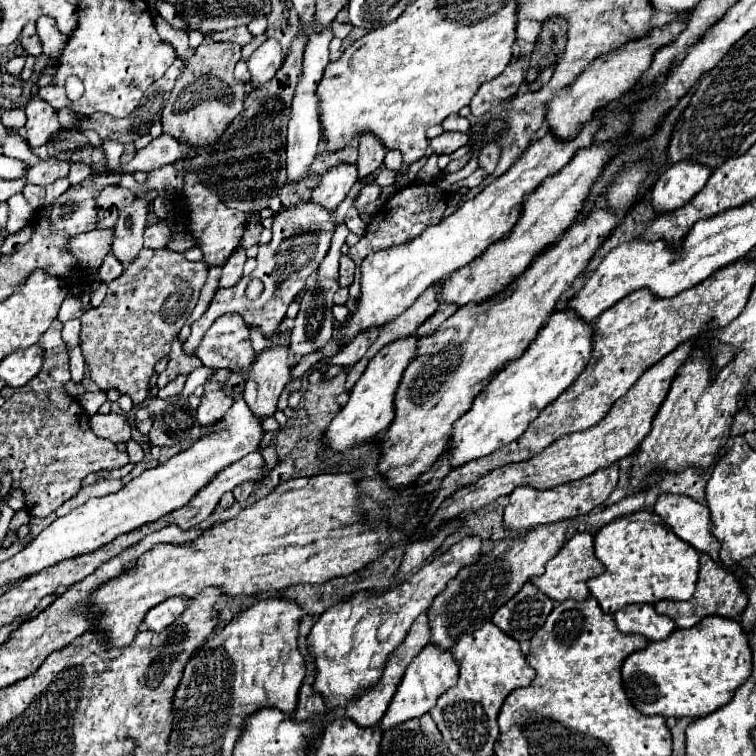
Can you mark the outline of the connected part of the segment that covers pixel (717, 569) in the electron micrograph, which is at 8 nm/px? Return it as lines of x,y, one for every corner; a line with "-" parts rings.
708,554
700,556
700,574
698,574
698,582
696,582
696,592
690,600
686,600
686,602
662,600
662,602
654,604
656,612
672,618
678,628
692,628
706,616
738,618
738,614
742,614
742,610
746,606
748,606
748,594
744,592
738,578
732,572
728,572
726,568
722,568
718,562
714,562

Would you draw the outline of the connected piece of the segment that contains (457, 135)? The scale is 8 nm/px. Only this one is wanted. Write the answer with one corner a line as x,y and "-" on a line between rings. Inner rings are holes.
444,132
436,138
430,140
430,146
436,154
452,154
456,152
460,146
464,146
468,142
468,134
462,132

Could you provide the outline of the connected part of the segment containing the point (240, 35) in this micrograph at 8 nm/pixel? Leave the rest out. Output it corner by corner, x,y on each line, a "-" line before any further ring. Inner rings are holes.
238,26
238,28
232,28
232,30
212,34
212,40
216,40
216,42
236,42
240,46
246,46
248,42
254,40
254,36
250,34
250,30
246,26

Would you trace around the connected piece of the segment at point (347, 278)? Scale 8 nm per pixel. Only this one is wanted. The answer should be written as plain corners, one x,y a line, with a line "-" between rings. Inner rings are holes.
342,256
340,258
340,278
338,278
338,282
340,282
340,286
348,288
352,284
352,280
354,280
354,262
348,256

